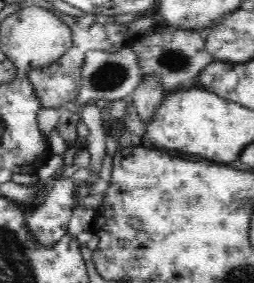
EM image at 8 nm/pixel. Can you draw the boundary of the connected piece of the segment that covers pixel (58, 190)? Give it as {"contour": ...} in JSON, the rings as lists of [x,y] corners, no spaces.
{"contour":[[[71,180],[57,181],[55,188],[43,197],[41,203],[33,207],[33,213],[28,219],[29,227],[45,246],[67,233],[66,227],[78,202],[75,189]]]}

